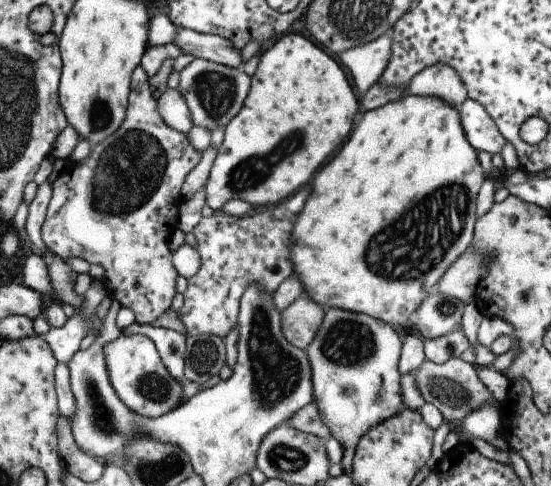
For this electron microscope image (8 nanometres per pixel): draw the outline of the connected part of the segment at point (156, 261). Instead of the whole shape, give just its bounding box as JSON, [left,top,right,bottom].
[44,65,204,323]

